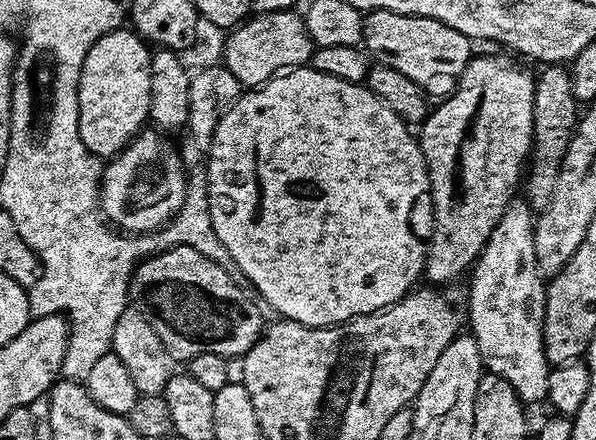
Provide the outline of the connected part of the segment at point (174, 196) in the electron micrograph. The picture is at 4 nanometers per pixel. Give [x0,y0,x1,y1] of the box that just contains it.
[100,128,188,235]

